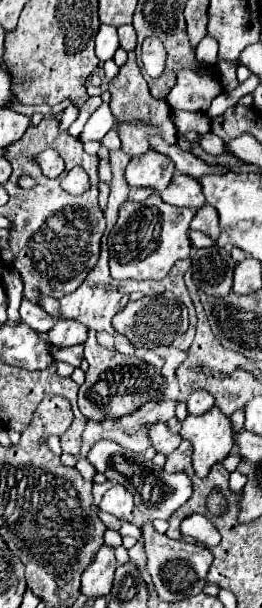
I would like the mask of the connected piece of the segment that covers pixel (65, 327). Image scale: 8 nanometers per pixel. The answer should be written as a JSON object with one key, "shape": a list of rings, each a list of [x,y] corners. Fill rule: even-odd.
{"shape":[[[59,320],[57,326],[47,334],[49,344],[55,346],[73,346],[73,344],[83,344],[87,340],[87,328],[79,320]]]}

